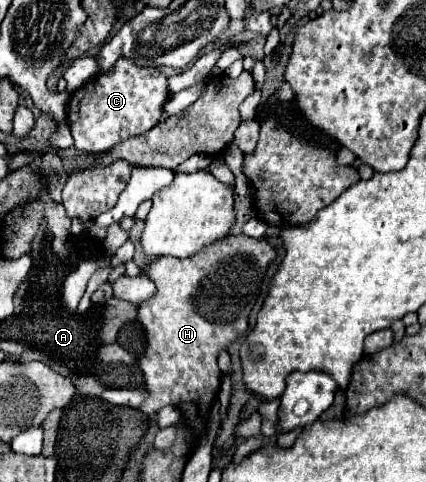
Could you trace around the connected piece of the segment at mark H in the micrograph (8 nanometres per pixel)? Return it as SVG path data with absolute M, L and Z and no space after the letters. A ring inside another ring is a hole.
M244 233L228 235L226 239L212 243L206 251L178 259L178 257L158 257L146 263L140 273L144 273L154 285L154 299L148 299L138 307L136 319L146 331L146 349L140 355L140 369L144 373L144 383L148 397L138 407L142 413L150 415L152 409L162 409L164 405L174 405L186 417L190 431L194 431L194 443L198 443L206 423L210 409L216 401L216 393L220 389L220 369L216 367L216 357L222 349L226 349L236 337L240 337L248 327L248 315L256 303L262 277L276 257L276 251L264 239L252 239Z

